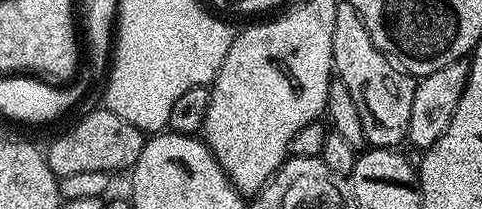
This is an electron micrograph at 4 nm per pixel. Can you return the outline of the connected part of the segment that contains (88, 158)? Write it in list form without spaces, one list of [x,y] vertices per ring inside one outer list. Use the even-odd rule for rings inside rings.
[[[99,108],[99,112],[88,113],[79,124],[72,125],[63,136],[58,136],[51,142],[46,152],[46,160],[55,176],[61,178],[68,174],[84,174],[84,170],[117,174],[133,169],[140,158],[140,150],[144,150],[147,137],[109,108]]]

